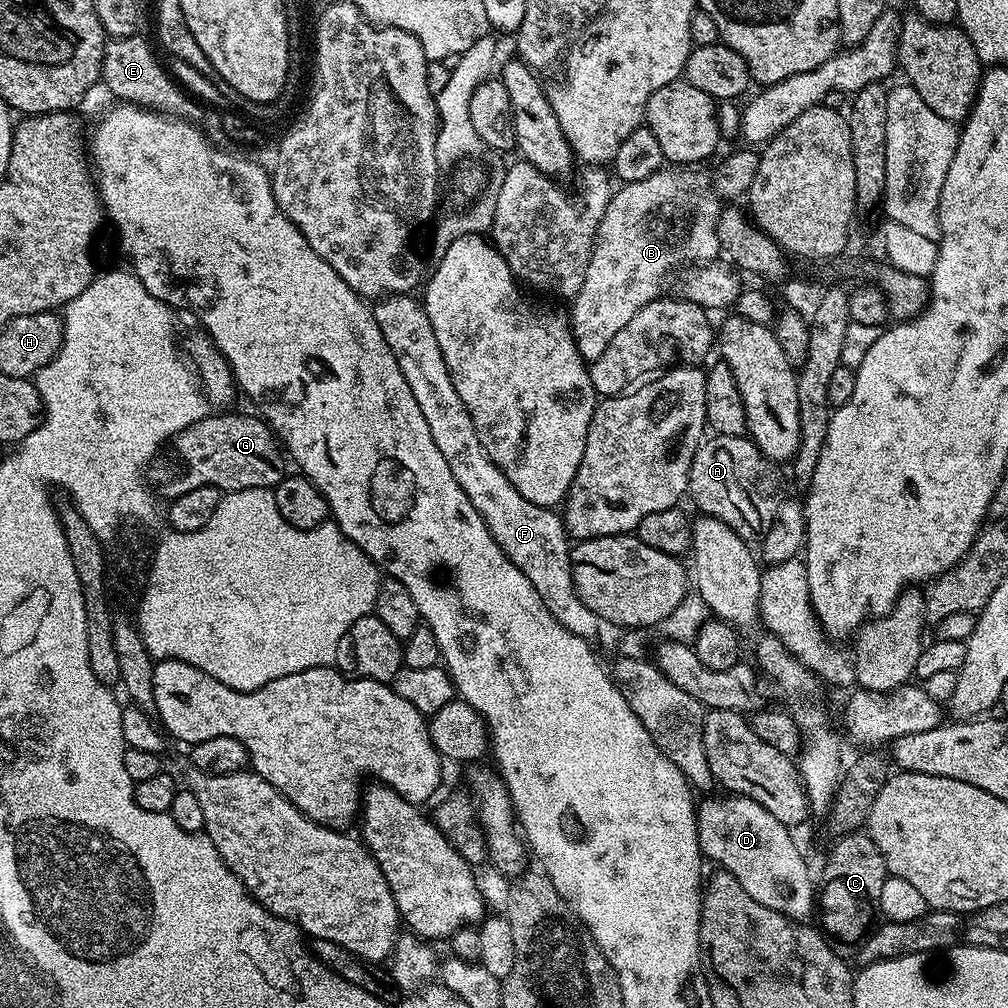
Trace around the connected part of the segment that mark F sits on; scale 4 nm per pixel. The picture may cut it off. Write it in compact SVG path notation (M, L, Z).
M415 295L386 296L377 299L371 305L374 322L378 322L378 330L382 330L382 338L386 338L386 346L390 346L390 354L394 354L394 362L398 362L398 370L402 370L402 378L406 378L406 386L410 386L410 394L414 394L414 402L418 402L418 410L422 410L422 418L426 418L426 426L430 426L430 434L438 445L438 451L442 458L446 458L446 466L450 466L450 474L458 481L458 486L466 490L466 498L470 498L470 506L478 510L478 514L486 522L494 542L502 546L502 550L530 578L530 586L538 590L538 598L574 634L589 642L595 641L596 627L602 624L600 616L578 598L578 590L574 586L574 574L572 573L572 553L570 551L570 537L568 529L564 527L564 521L559 511L551 508L543 508L534 502L526 502L514 486L510 486L510 480L498 466L486 454L481 440L478 439L478 430L474 430L474 418L470 418L470 410L458 398L458 390L454 390L454 382L450 382L450 370L446 370L446 362L442 358L442 350L438 350L438 338L434 338L434 326L430 326L430 318L424 312L424 305Z

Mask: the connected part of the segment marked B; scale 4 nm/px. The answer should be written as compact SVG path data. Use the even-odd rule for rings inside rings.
M665 166L650 174L650 178L642 178L642 182L621 183L613 191L606 214L602 214L602 222L598 222L590 266L586 266L586 282L582 282L582 290L578 290L571 301L572 333L584 361L596 360L598 354L606 350L610 338L634 318L639 308L651 300L661 299L663 292L660 291L671 272L679 273L689 266L715 261L721 255L716 227L722 204L715 191L696 192L696 171L692 166Z

